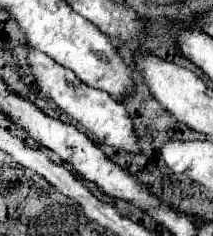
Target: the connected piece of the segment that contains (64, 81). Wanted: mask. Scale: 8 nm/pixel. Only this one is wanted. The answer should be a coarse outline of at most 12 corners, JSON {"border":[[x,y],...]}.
{"border":[[27,48],[41,94],[99,144],[139,152],[121,102]]}

